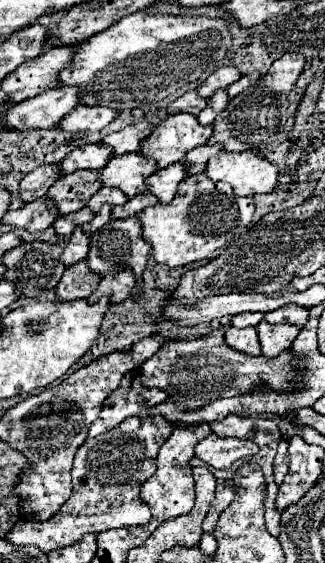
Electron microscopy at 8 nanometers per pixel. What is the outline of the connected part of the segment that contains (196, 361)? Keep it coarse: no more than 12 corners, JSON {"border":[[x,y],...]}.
{"border":[[222,329],[168,341],[140,367],[182,411],[284,391],[292,349],[244,355]]}

